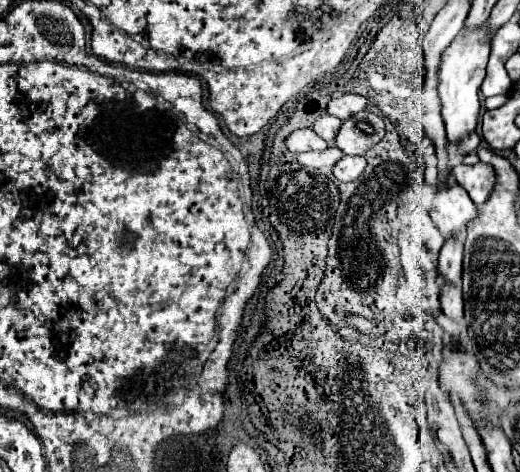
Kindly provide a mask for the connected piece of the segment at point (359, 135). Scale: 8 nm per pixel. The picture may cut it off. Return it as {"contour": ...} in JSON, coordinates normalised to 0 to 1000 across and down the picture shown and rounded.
{"contour":[[[698,233],[660,258],[644,292],[644,309],[660,318],[660,326],[702,326],[725,301],[733,301],[737,288],[740,288],[737,250],[710,233]]]}

